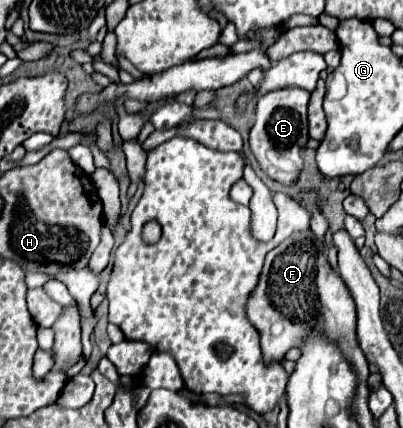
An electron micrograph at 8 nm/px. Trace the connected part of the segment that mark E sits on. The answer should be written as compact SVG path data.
M283 88L259 98L255 108L255 124L249 132L249 150L259 162L261 170L275 182L293 186L299 180L303 158L301 150L307 146L307 102L309 92L301 88Z

